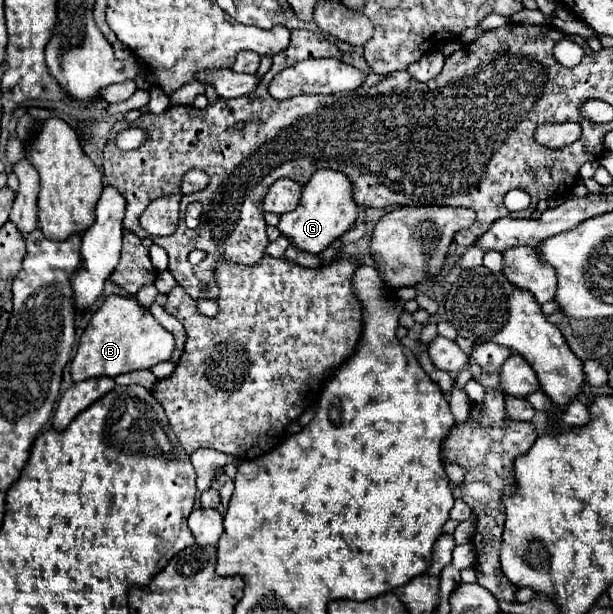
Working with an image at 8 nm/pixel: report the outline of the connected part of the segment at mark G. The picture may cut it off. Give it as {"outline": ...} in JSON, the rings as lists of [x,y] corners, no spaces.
{"outline":[[[318,170],[310,182],[302,188],[300,204],[294,212],[280,216],[278,230],[290,240],[290,244],[302,252],[320,254],[332,242],[336,242],[346,230],[354,226],[358,218],[358,206],[352,200],[352,184],[348,176],[334,170]]]}

